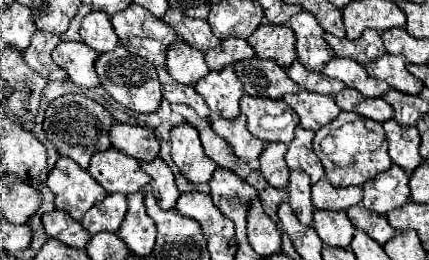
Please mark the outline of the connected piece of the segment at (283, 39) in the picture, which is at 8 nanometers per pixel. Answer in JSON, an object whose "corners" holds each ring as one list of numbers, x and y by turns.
{"corners":[[263,22,251,36,249,44,257,52,259,58,271,58,281,68,287,68,297,60,295,54,295,32,287,24,271,24]]}

